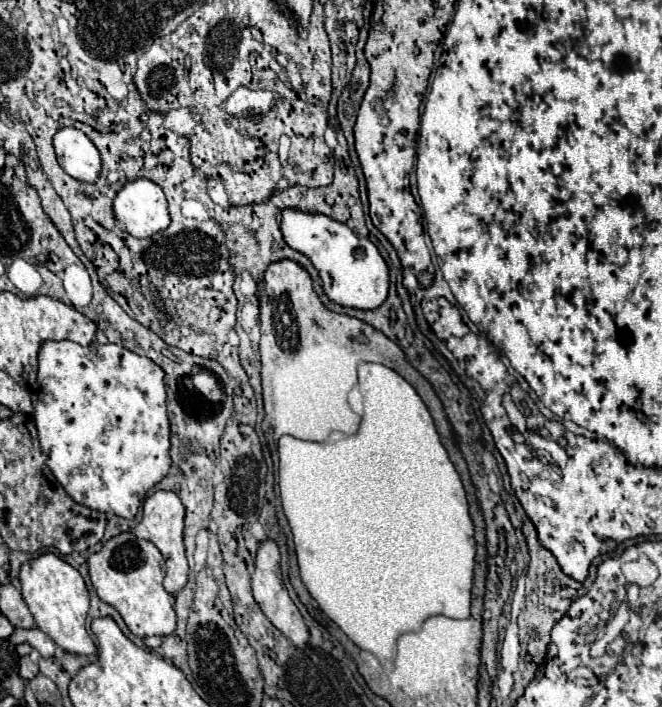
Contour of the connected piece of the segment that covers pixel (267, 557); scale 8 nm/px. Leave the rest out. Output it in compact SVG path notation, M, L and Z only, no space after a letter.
M265 540L261 542L261 548L257 552L257 560L255 560L255 572L253 572L253 578L251 578L251 586L253 586L253 596L257 600L257 604L261 606L263 614L271 620L271 624L287 638L291 640L297 648L305 646L307 640L309 640L309 630L305 626L305 620L301 616L301 612L297 610L297 606L293 604L293 600L289 598L289 592L283 584L283 578L281 578L281 568L279 568L279 562L281 562L281 556L279 556L279 548L273 540Z

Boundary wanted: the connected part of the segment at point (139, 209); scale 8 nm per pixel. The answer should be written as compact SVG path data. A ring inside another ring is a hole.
M147 178L127 182L119 190L113 210L115 218L121 220L135 238L151 238L171 222L163 190Z

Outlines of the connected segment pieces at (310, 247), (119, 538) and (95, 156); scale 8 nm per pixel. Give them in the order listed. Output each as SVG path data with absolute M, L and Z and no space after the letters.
M297 208L281 210L281 234L293 250L305 254L317 268L329 300L361 310L373 310L385 302L389 270L371 240L355 236L349 226L325 214L311 214Z
M121 532L113 536L99 552L91 554L87 564L99 598L121 614L133 636L147 638L175 632L177 618L173 610L173 596L163 588L165 560L155 544L135 538L133 532Z
M61 128L53 146L61 168L81 182L97 182L101 172L101 154L95 144L77 128Z

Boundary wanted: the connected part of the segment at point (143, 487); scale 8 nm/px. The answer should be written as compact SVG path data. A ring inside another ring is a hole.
M71 340L45 342L39 350L37 392L33 392L33 420L47 466L65 492L87 508L135 518L147 492L161 482L171 466L169 418L165 410L165 372L153 360L117 344L81 346Z

